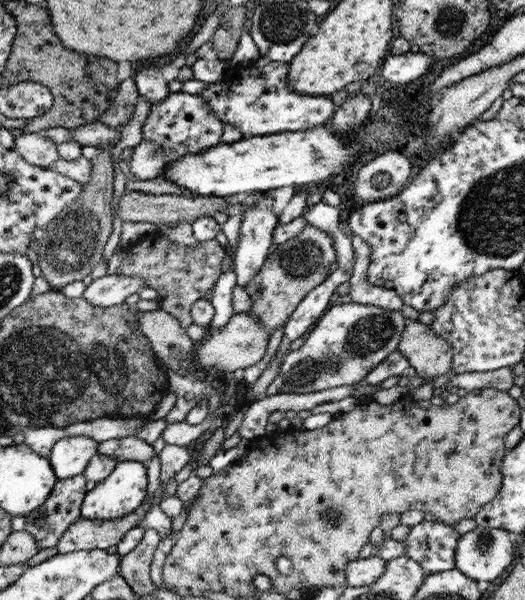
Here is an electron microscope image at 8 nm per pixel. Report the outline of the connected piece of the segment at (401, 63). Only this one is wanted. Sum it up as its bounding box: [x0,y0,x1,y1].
[379,52,432,87]

